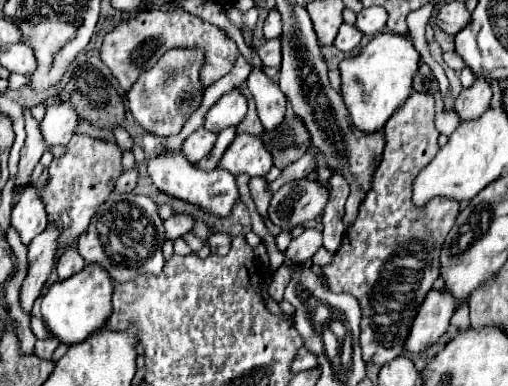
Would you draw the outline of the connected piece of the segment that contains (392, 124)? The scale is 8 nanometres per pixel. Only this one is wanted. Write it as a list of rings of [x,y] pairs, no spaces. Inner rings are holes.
[[[413,92],[407,102],[387,120],[385,124],[385,152],[383,160],[373,174],[371,190],[359,206],[359,216],[355,224],[347,230],[341,248],[335,254],[335,260],[323,268],[323,274],[333,292],[347,292],[359,300],[363,318],[361,318],[361,354],[365,364],[385,366],[403,354],[409,330],[413,326],[413,318],[427,292],[433,288],[441,268],[437,266],[437,258],[441,252],[441,242],[445,242],[445,234],[453,228],[453,222],[459,214],[459,202],[453,198],[431,198],[423,208],[413,206],[413,180],[417,174],[435,158],[439,152],[439,132],[435,130],[435,100],[433,94]]]

